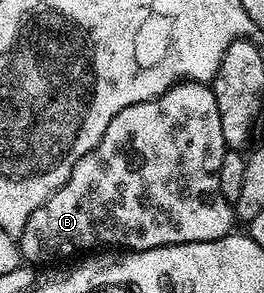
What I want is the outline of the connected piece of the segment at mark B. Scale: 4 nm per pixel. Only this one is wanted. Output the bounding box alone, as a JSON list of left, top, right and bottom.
[17,82,237,266]

